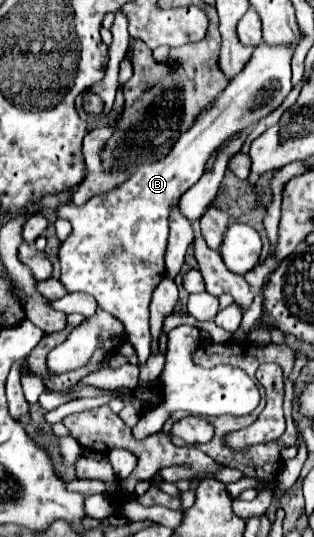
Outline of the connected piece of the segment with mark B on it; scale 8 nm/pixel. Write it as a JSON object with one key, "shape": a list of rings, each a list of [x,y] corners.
{"shape":[[[286,44],[256,46],[244,70],[228,82],[206,114],[202,114],[200,120],[196,120],[196,124],[180,136],[166,158],[138,166],[126,182],[94,196],[86,202],[86,206],[70,204],[58,208],[58,218],[66,218],[72,224],[72,232],[62,242],[58,254],[62,264],[62,284],[72,284],[72,292],[92,294],[102,310],[122,322],[124,334],[134,346],[140,364],[145,364],[151,354],[149,306],[154,288],[164,278],[170,208],[178,202],[184,190],[198,182],[208,158],[220,144],[244,130],[250,130],[284,102],[292,90],[292,54],[294,46]]]}

